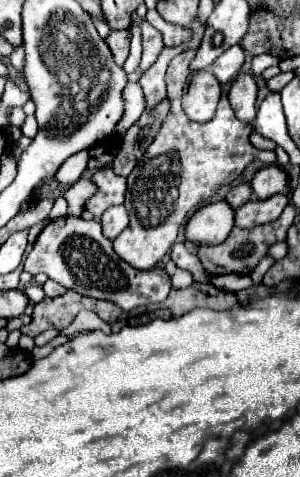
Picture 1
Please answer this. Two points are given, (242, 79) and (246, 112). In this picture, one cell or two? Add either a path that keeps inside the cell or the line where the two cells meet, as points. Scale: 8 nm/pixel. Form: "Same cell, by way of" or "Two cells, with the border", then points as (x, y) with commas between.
Same cell, by way of (242, 96)

